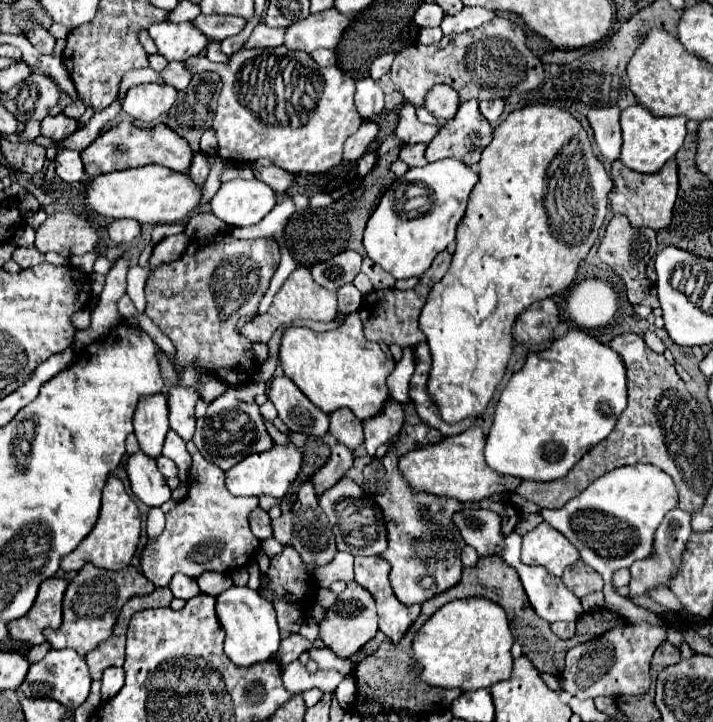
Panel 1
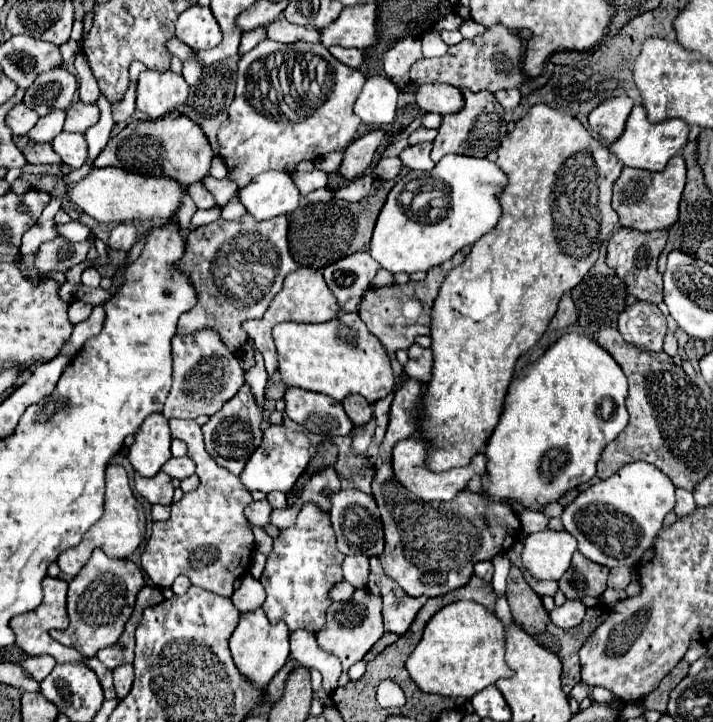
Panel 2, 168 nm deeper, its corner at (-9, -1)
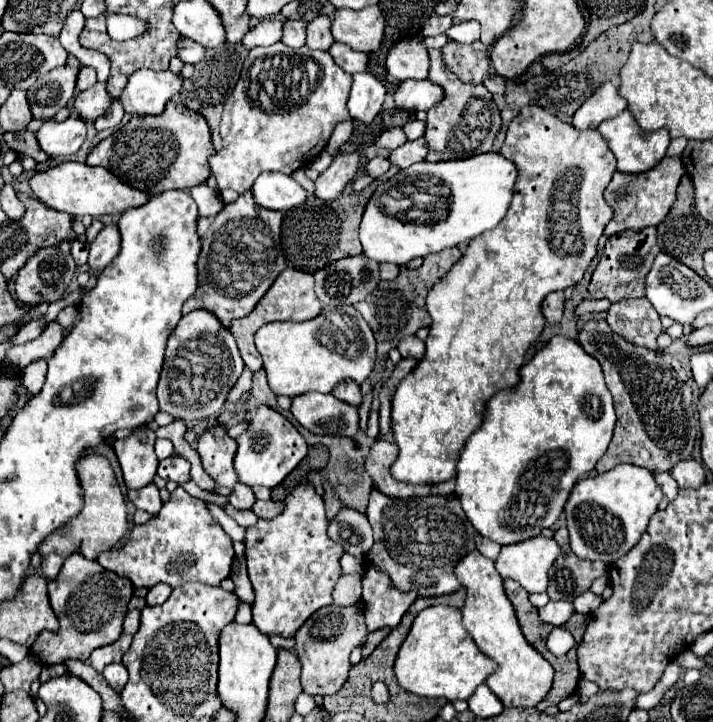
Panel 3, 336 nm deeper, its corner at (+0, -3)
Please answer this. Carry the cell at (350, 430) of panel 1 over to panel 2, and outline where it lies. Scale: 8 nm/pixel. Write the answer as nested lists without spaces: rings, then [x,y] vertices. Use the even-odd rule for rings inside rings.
[[[348,395],[344,401],[342,401],[344,409],[346,409],[346,415],[352,419],[354,425],[364,425],[366,421],[370,421],[372,417],[372,407],[370,403],[360,397],[360,395]]]

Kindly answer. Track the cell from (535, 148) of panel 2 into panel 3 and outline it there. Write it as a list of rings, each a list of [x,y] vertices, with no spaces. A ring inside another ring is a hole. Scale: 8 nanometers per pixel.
[[[527,105],[509,123],[507,139],[499,155],[513,161],[517,167],[511,207],[503,223],[485,231],[479,239],[473,239],[455,267],[429,291],[427,311],[433,323],[425,341],[427,353],[399,383],[393,395],[391,429],[395,433],[399,457],[391,473],[405,483],[443,483],[455,475],[463,445],[483,423],[491,395],[519,383],[519,367],[523,365],[525,353],[545,327],[545,317],[541,313],[543,299],[557,289],[567,289],[581,281],[597,255],[597,241],[613,217],[613,209],[605,203],[603,191],[615,173],[615,157],[597,129],[577,131],[543,107]]]

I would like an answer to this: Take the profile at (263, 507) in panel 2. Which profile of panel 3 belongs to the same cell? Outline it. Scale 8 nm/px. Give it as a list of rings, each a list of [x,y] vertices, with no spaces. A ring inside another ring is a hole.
[[[237,483],[233,487],[233,493],[229,495],[229,503],[235,507],[235,509],[251,509],[253,503],[255,503],[255,495],[253,491],[243,485],[243,483]]]

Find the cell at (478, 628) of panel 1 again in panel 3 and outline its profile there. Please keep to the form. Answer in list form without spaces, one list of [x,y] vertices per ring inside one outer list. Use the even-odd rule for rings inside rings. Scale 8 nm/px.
[[[451,605],[423,609],[403,641],[395,659],[395,677],[403,689],[419,697],[445,697],[447,701],[469,699],[479,685],[497,669],[475,645],[461,623],[461,611]]]

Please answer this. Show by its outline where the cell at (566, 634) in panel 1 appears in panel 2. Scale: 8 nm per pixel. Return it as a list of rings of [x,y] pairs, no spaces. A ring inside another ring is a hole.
[[[566,601],[564,605],[556,607],[552,613],[550,613],[550,621],[556,625],[556,627],[562,627],[562,629],[570,629],[570,627],[576,627],[580,625],[580,621],[584,619],[584,613],[586,613],[586,605],[582,601]]]

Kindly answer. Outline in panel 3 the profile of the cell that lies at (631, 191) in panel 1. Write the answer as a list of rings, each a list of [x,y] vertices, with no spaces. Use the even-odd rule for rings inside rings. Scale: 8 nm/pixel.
[[[663,157],[659,165],[655,165],[651,171],[645,171],[639,175],[617,171],[605,189],[605,201],[609,207],[613,207],[613,219],[605,227],[605,235],[611,237],[625,229],[645,229],[645,227],[663,223],[663,219],[667,217],[675,201],[675,189],[683,173],[685,173],[685,167],[679,157]]]

